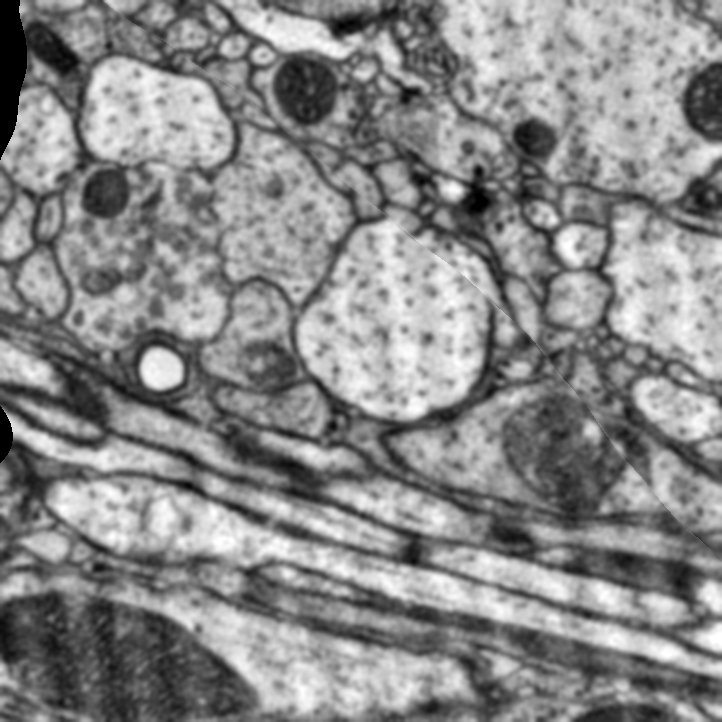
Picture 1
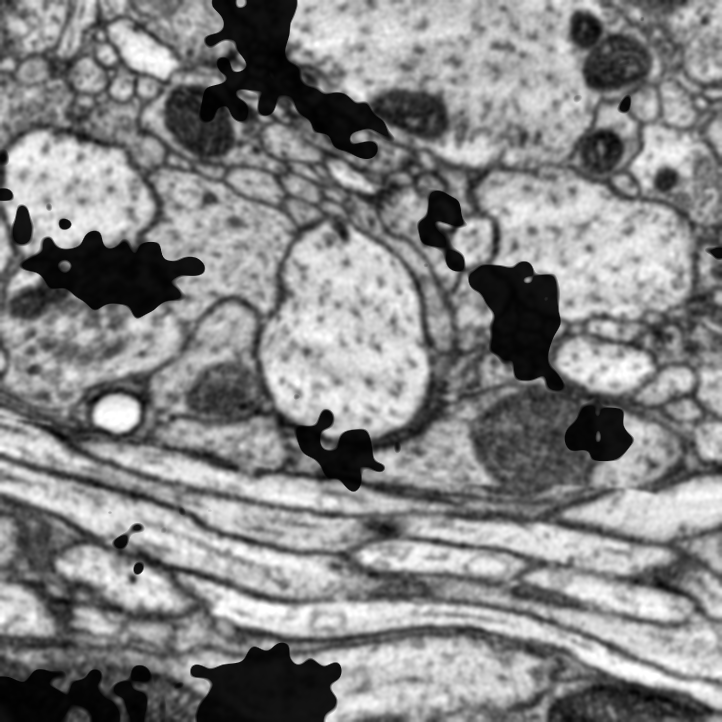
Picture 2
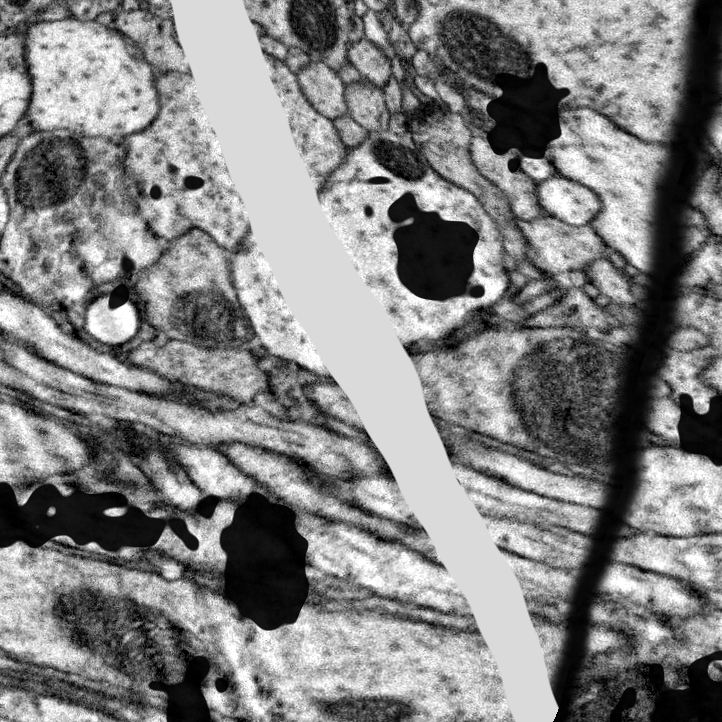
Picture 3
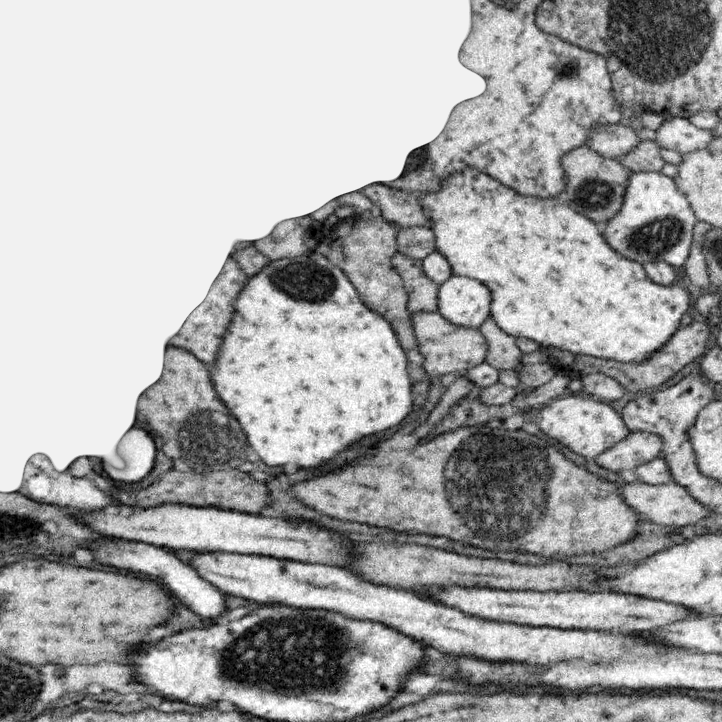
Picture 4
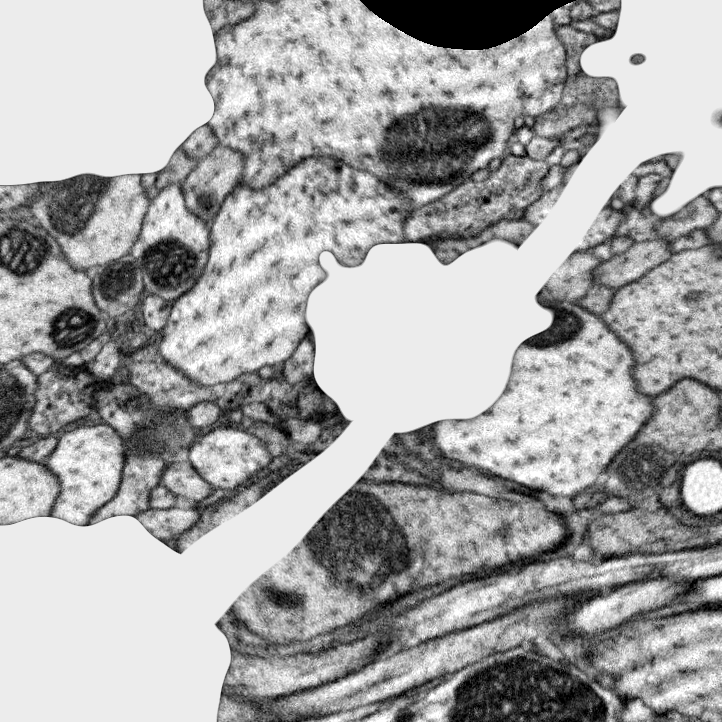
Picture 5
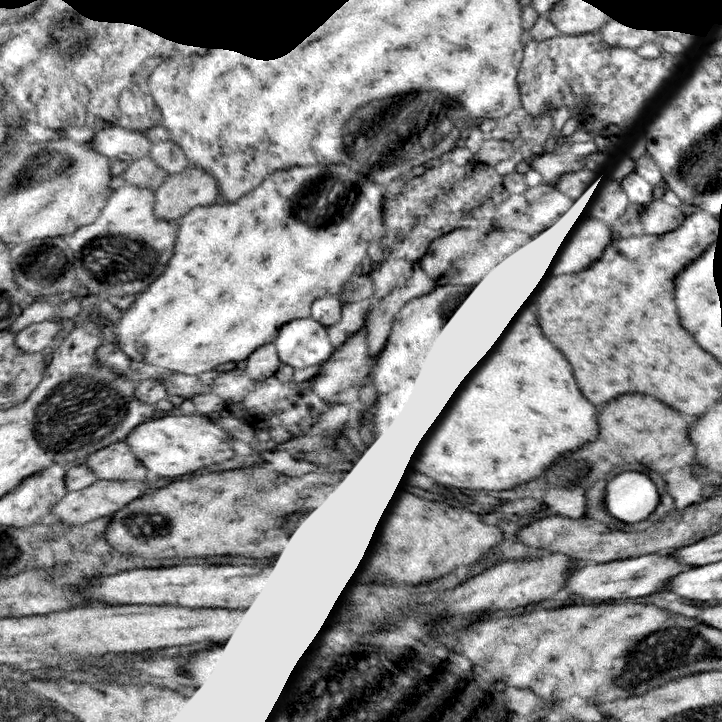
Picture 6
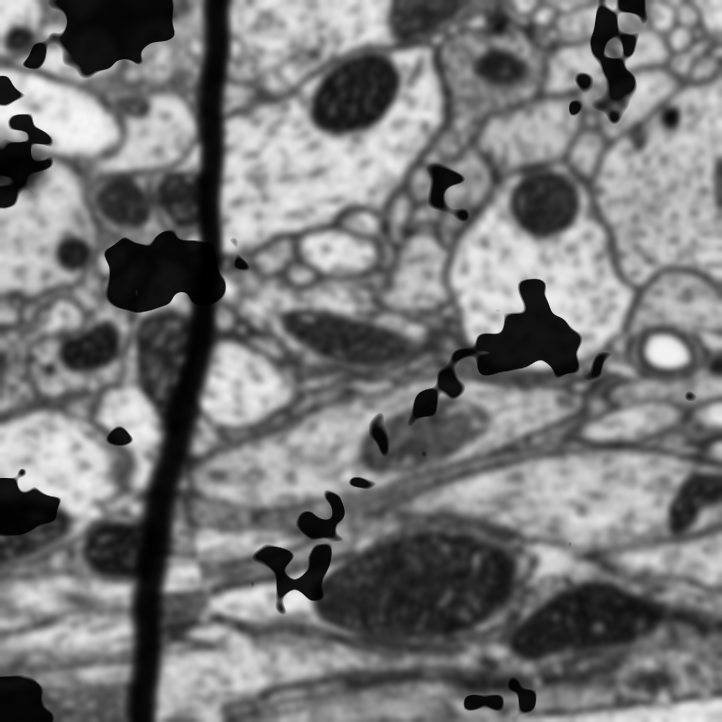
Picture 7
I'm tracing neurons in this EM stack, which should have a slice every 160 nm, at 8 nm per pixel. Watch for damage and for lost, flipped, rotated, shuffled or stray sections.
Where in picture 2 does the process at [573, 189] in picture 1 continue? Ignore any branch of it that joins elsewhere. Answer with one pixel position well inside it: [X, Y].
[456, 184]

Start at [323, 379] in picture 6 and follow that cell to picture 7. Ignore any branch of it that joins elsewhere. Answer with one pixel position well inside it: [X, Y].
[421, 290]

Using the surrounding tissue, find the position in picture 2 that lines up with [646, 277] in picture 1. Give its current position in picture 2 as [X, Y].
[560, 246]

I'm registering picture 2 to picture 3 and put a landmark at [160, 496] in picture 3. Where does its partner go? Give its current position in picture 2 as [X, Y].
[154, 573]

